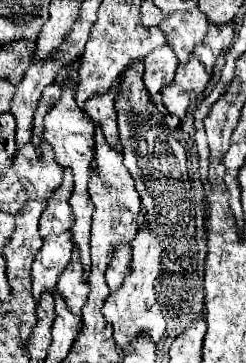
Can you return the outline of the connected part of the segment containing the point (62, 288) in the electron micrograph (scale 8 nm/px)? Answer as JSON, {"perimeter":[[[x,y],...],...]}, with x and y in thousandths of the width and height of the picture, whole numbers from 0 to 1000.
{"perimeter":[[[309,683],[293,700],[293,716],[285,716],[285,733],[268,733],[268,744],[244,755],[244,766],[228,777],[228,804],[252,815],[268,843],[285,843],[285,854],[301,854],[301,865],[333,860],[333,843],[350,832],[350,810],[366,804],[366,793],[350,788],[350,771],[333,760],[325,700]]]}

